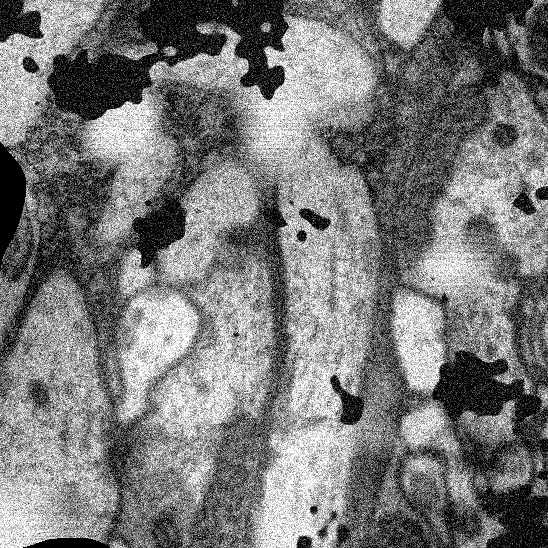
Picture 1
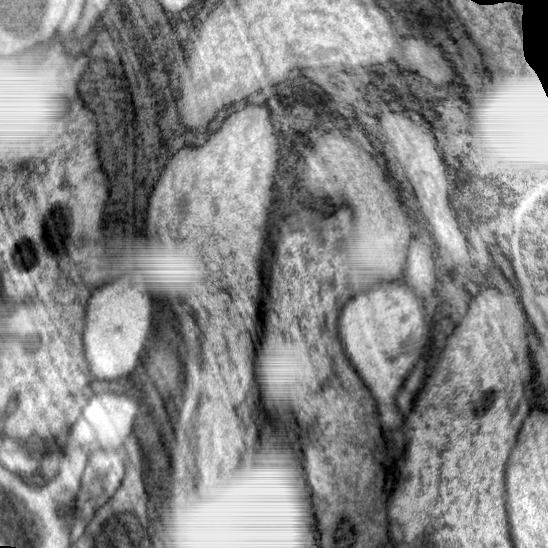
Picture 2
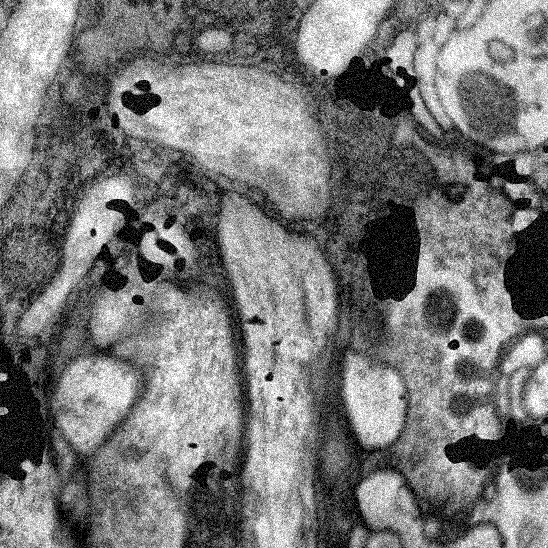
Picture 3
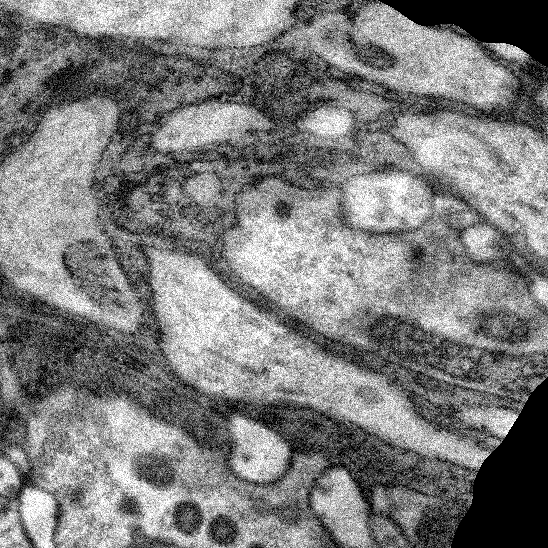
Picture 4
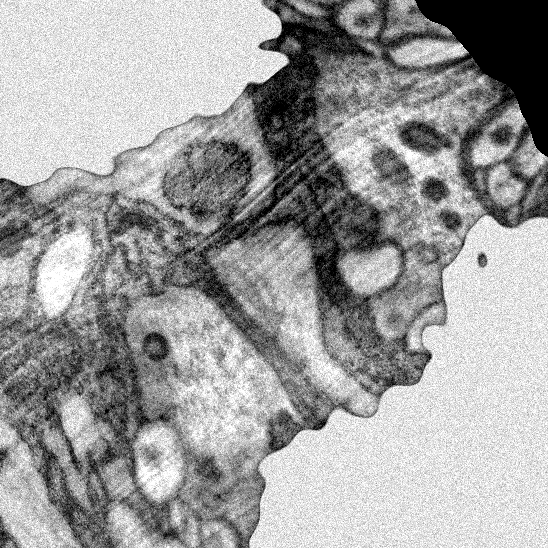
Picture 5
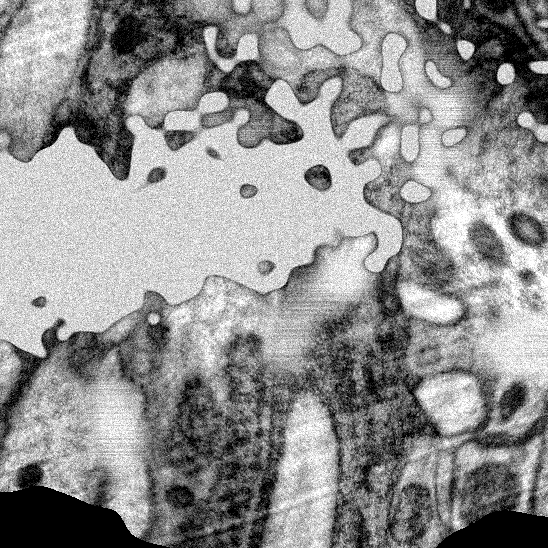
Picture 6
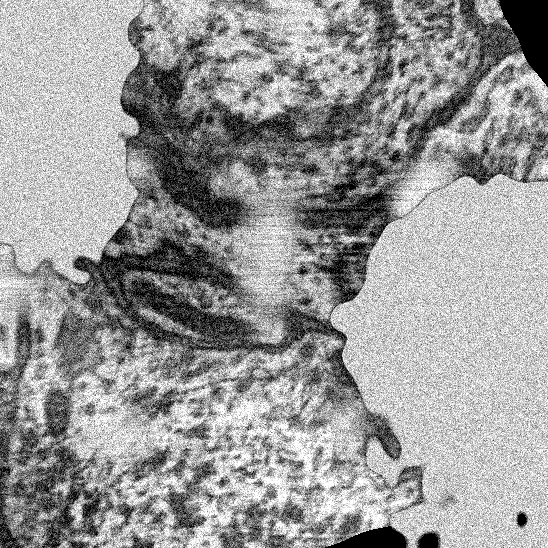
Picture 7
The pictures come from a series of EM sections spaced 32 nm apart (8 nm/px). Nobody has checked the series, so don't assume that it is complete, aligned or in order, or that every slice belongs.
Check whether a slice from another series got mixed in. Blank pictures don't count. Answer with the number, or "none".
7

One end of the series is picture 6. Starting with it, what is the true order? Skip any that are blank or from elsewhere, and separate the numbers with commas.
6, 5, 4, 3, 2, 1

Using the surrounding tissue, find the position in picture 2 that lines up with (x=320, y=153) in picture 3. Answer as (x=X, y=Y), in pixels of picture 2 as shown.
(x=182, y=77)

